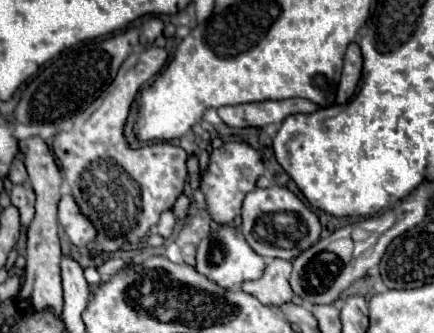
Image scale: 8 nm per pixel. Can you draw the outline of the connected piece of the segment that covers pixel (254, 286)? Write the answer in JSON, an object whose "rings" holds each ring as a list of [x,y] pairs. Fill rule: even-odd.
{"rings":[[[276,258],[272,264],[266,266],[262,278],[244,282],[240,286],[240,290],[252,294],[266,306],[280,306],[284,302],[290,302],[294,296],[290,284],[288,284],[290,272],[292,272],[292,264],[288,260]]]}

